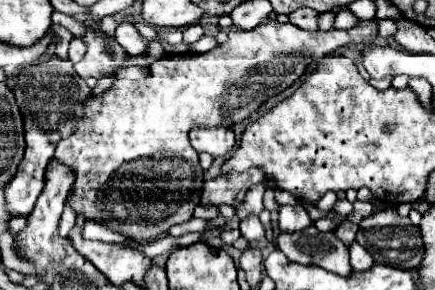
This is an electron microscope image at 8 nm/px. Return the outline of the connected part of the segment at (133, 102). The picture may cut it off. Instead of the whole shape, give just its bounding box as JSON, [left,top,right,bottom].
[55,18,377,242]

